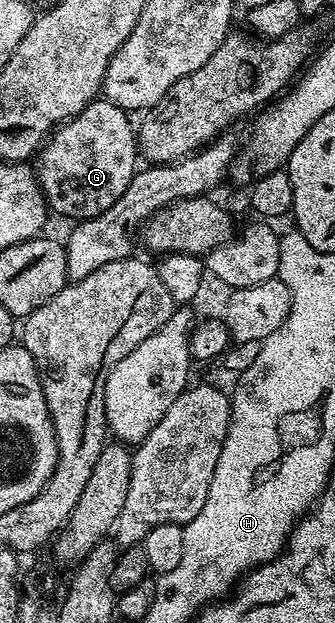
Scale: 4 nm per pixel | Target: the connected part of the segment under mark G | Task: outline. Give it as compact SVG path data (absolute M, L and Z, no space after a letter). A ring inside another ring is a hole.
M98 97L73 119L56 128L35 156L35 170L50 212L58 211L72 221L99 217L131 185L139 170L139 148L130 112Z

